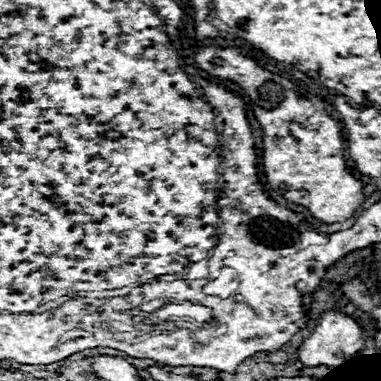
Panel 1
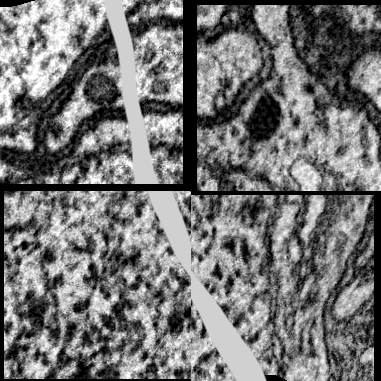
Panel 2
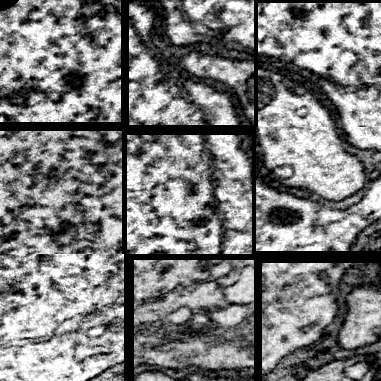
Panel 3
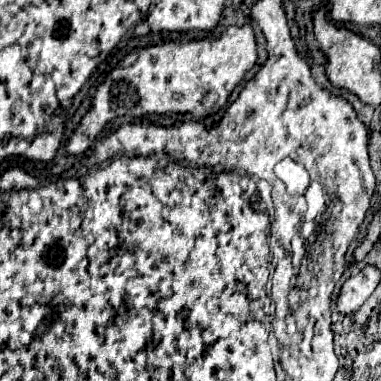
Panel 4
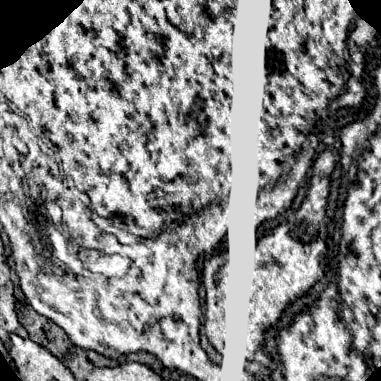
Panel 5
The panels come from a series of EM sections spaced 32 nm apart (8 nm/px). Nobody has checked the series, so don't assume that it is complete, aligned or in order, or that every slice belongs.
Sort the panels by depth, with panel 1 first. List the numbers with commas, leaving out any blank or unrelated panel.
1, 2, 3, 4, 5

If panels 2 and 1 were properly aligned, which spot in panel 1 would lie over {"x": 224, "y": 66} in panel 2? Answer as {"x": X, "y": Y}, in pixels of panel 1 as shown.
{"x": 321, "y": 190}

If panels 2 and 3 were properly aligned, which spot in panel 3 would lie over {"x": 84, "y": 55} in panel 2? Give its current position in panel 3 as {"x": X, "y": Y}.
{"x": 286, "y": 63}

